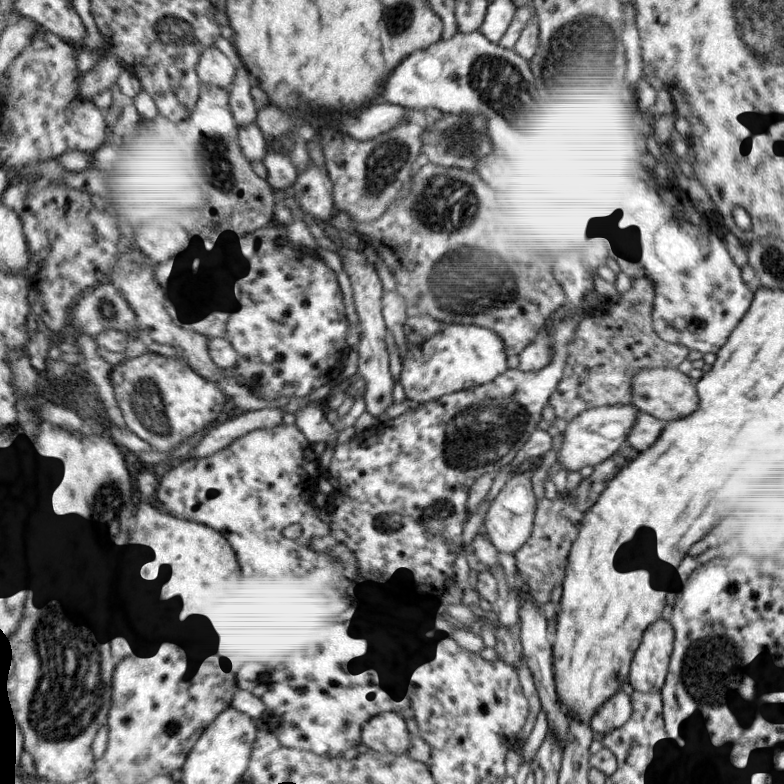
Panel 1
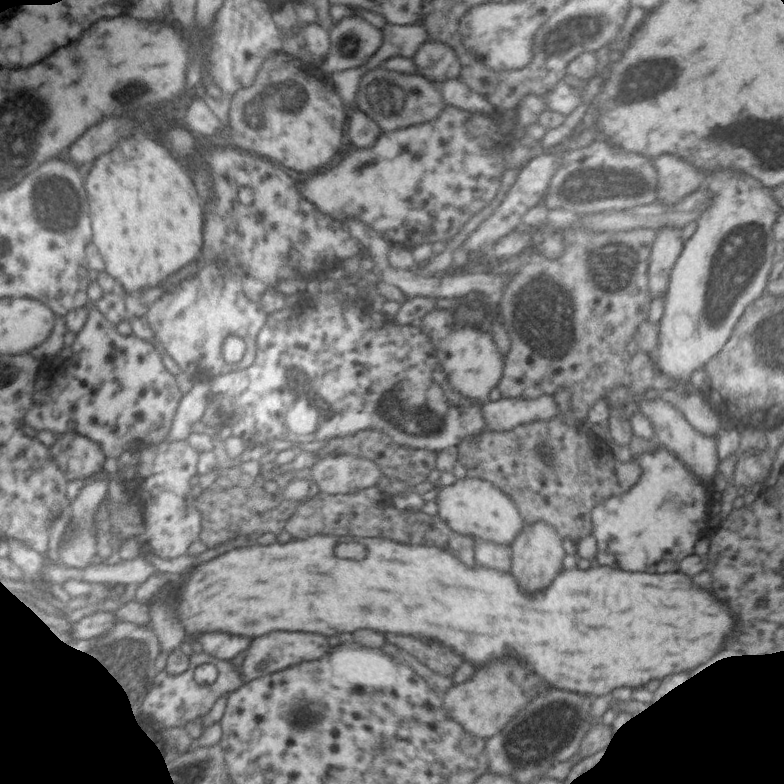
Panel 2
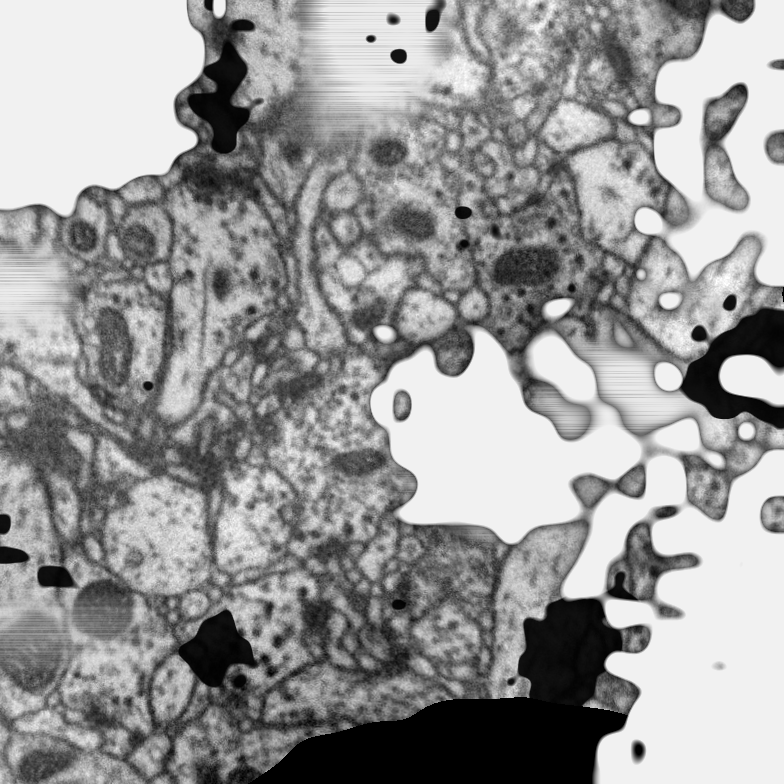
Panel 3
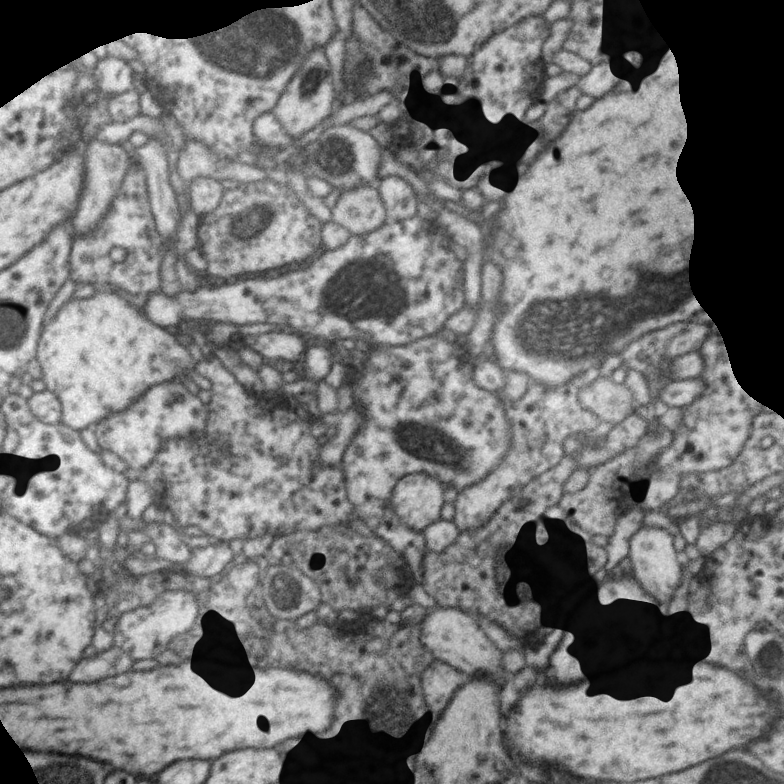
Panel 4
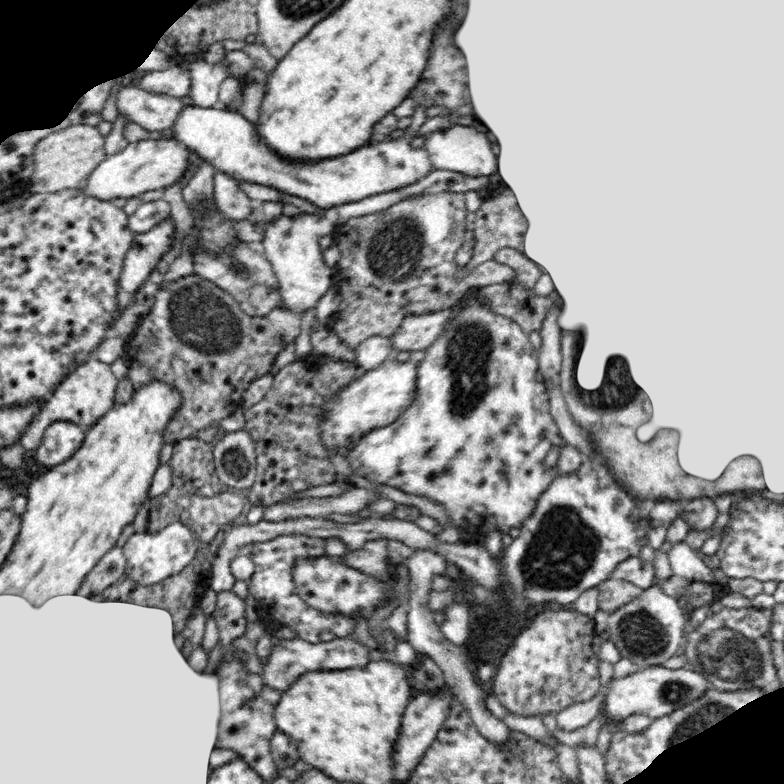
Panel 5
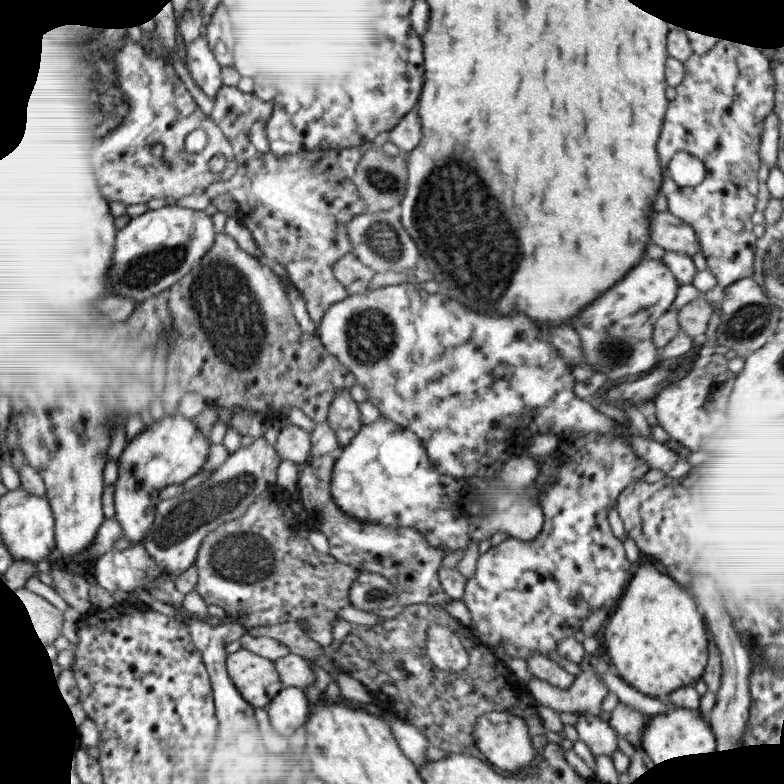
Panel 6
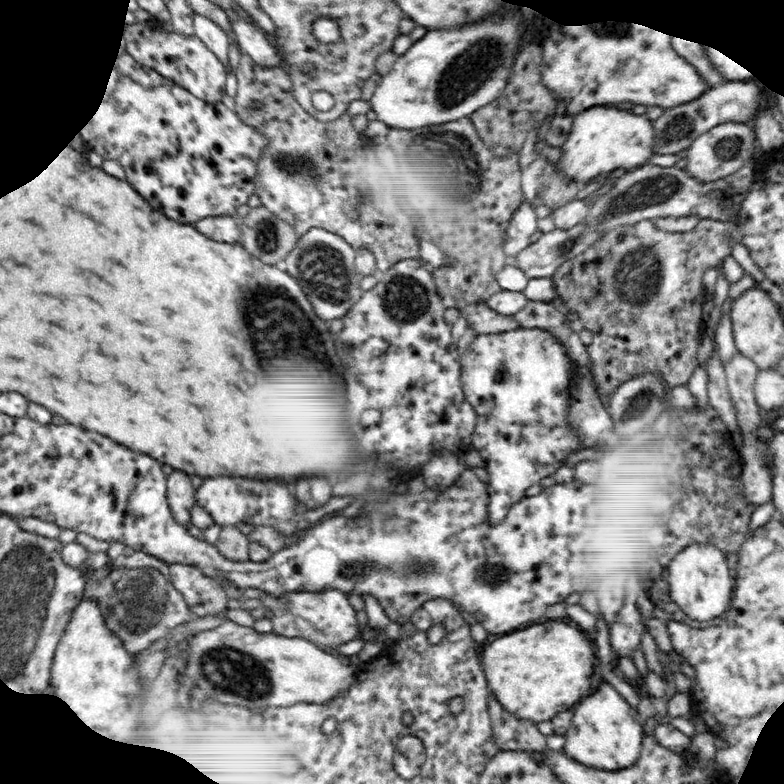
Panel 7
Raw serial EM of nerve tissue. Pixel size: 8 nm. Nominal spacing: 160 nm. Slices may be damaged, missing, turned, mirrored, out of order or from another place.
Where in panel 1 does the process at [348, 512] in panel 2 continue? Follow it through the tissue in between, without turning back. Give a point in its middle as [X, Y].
[541, 565]

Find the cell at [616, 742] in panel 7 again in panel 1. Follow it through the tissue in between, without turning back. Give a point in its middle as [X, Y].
[217, 763]

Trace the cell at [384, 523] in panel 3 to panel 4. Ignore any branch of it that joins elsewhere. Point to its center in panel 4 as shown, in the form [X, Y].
[167, 545]

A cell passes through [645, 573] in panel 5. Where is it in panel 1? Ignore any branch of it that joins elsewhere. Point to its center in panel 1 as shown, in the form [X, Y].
[161, 239]

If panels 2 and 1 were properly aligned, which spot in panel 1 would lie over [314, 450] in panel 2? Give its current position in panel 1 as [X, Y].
[474, 536]

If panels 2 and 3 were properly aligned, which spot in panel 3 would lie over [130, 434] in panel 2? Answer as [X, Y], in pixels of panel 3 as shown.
[318, 633]

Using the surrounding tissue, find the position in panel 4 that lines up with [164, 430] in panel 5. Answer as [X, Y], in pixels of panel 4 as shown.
[264, 682]

